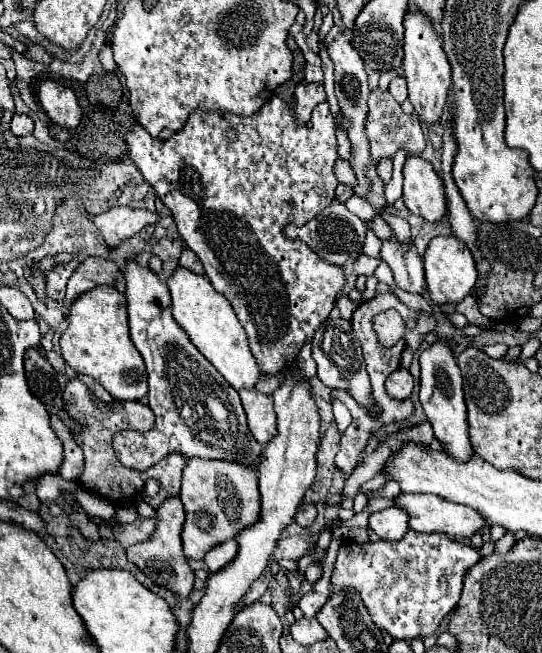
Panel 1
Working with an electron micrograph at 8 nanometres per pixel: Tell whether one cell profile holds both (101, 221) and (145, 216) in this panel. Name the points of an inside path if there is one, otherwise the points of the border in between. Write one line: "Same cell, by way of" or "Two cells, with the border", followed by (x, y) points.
Same cell, by way of (123, 215)

